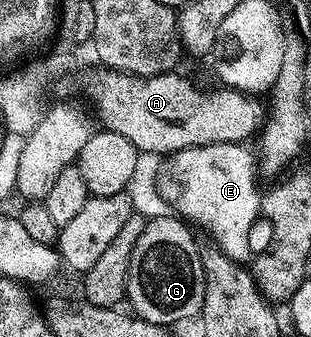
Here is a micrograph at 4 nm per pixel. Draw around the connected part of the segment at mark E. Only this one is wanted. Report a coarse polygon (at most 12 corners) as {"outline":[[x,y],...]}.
{"outline":[[250,146],[175,151],[159,195],[252,258],[261,186]]}

